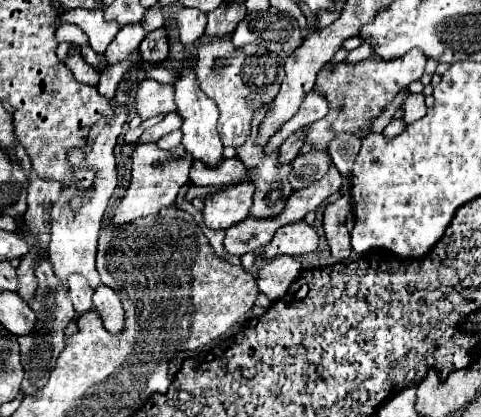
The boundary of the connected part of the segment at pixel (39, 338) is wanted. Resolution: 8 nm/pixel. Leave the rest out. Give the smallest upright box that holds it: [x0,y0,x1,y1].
[19,249,75,395]

